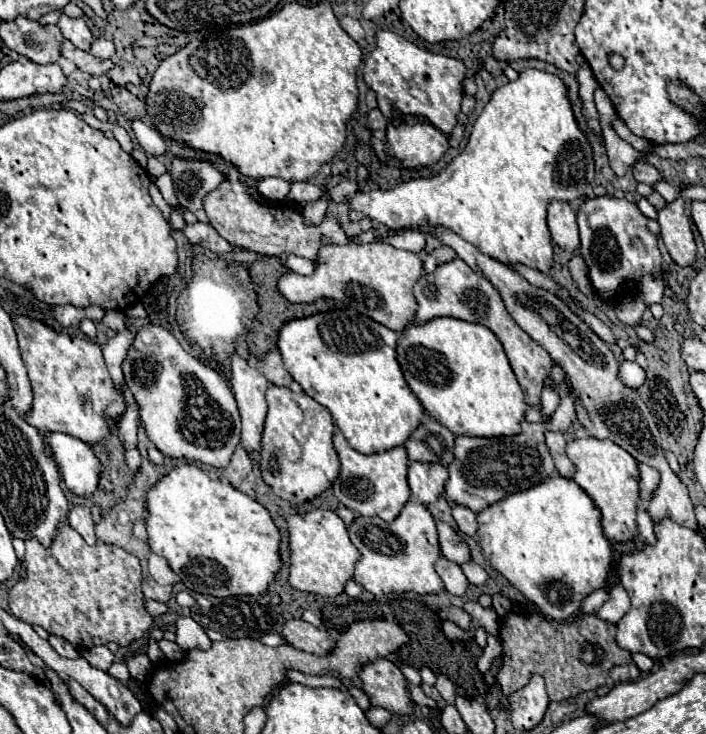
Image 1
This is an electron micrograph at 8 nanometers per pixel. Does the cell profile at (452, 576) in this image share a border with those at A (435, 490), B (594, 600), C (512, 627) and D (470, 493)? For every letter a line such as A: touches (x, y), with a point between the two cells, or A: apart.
A: apart
B: apart
C: apart
D: apart

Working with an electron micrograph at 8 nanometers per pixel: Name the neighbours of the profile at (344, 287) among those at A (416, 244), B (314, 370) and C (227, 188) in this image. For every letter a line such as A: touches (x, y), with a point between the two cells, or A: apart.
A: touches (399, 248)
B: touches (379, 322)
C: touches (330, 242)

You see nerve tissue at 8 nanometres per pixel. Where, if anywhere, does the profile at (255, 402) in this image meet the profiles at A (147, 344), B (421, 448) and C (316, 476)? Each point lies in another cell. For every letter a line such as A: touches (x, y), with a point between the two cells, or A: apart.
A: touches (238, 411)
B: apart
C: touches (264, 421)

